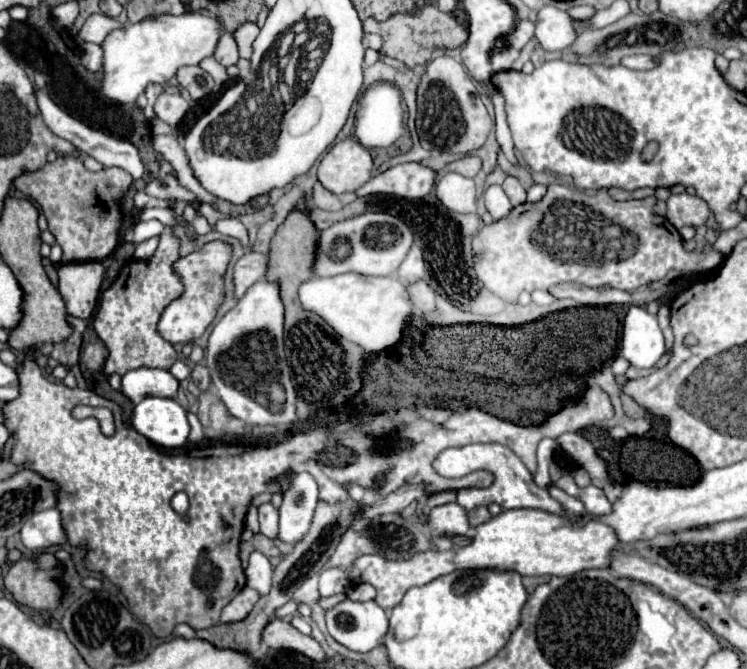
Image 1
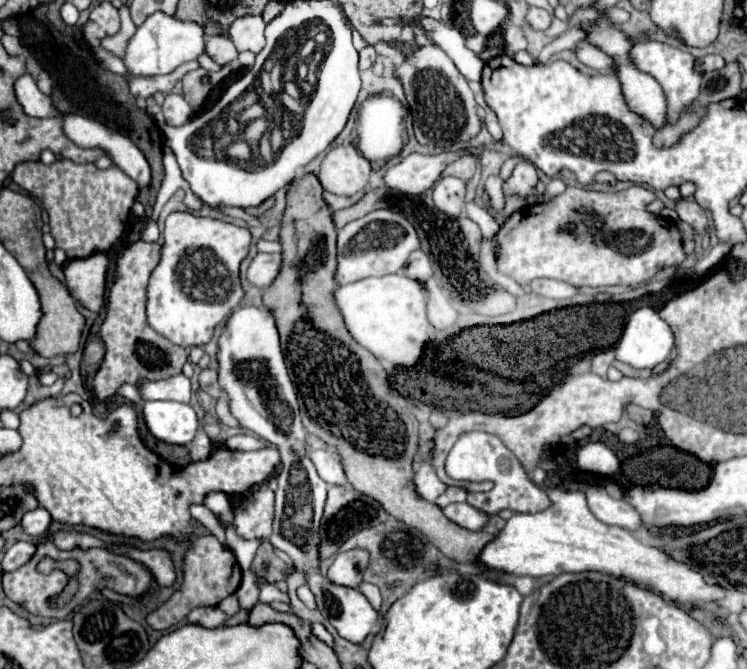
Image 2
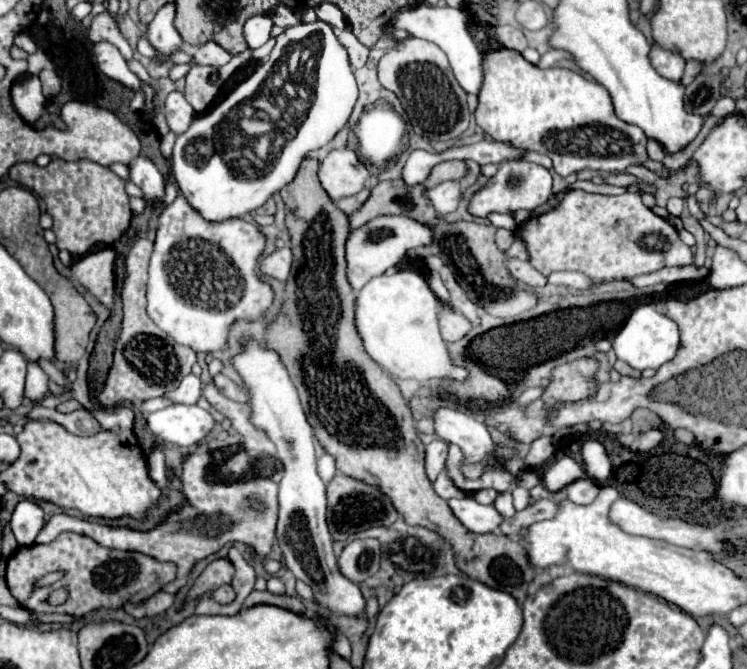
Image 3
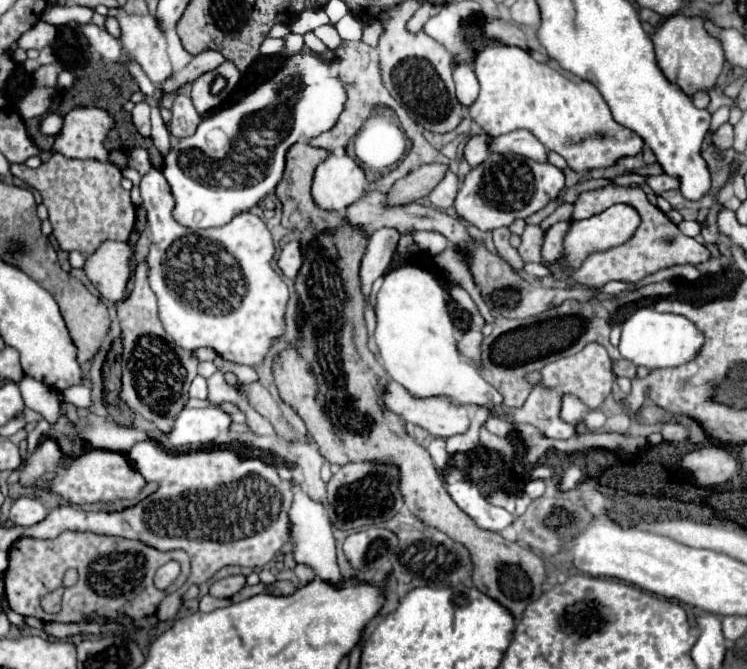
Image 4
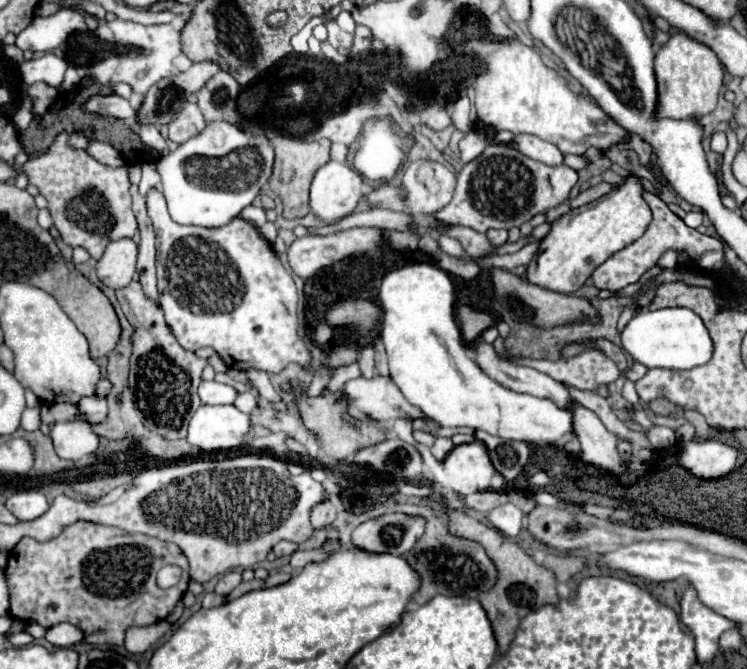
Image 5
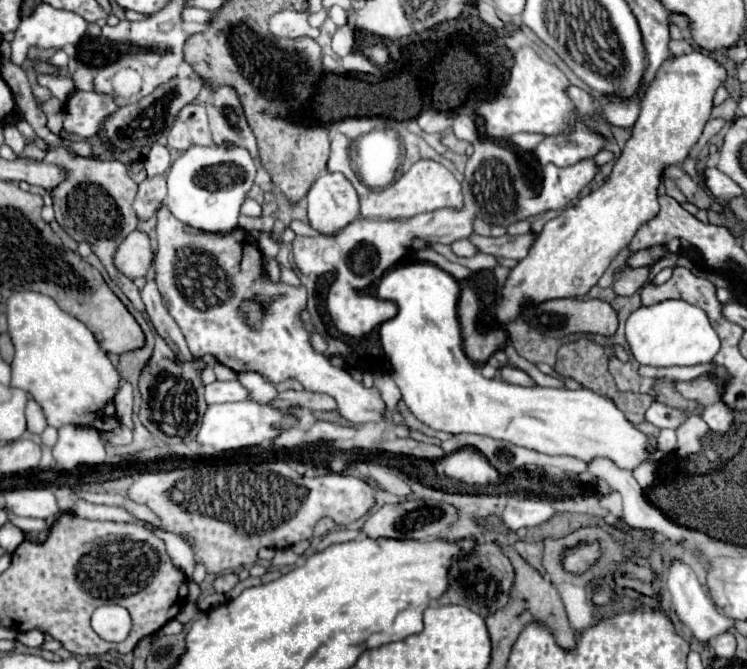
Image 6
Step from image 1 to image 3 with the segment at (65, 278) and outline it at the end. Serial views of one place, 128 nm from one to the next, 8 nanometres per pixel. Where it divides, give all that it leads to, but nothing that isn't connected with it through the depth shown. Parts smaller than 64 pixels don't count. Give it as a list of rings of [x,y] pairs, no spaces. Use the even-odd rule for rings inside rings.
[[[114,250],[90,252],[72,264],[72,276],[106,308],[114,306]]]

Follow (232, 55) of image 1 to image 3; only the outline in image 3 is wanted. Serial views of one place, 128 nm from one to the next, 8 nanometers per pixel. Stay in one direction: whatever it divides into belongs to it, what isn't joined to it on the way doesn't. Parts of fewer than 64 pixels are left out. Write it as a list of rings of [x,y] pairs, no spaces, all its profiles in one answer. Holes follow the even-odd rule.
[[[206,42],[198,46],[194,54],[194,64],[210,64],[210,66],[224,66],[232,58],[230,52],[226,52],[216,42]]]

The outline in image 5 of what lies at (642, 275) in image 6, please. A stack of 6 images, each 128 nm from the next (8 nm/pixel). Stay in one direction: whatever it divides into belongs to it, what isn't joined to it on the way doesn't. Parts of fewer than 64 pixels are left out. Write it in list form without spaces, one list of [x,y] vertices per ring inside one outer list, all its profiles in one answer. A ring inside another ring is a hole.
[[[644,192],[642,198],[646,200],[650,212],[652,212],[652,222],[650,226],[646,228],[646,232],[636,240],[632,242],[630,246],[622,248],[620,252],[616,252],[614,256],[610,256],[604,264],[600,264],[594,272],[592,272],[592,282],[596,288],[604,288],[604,290],[620,290],[628,284],[634,284],[636,280],[640,280],[640,276],[650,270],[652,266],[656,266],[656,262],[660,260],[660,256],[666,252],[666,250],[674,250],[674,252],[684,252],[688,254],[700,268],[704,270],[710,270],[714,264],[722,262],[724,260],[724,246],[718,238],[712,238],[712,236],[706,236],[706,234],[700,234],[698,230],[692,230],[688,228],[674,212],[668,210],[668,206],[656,196],[656,194],[650,194],[650,192]]]

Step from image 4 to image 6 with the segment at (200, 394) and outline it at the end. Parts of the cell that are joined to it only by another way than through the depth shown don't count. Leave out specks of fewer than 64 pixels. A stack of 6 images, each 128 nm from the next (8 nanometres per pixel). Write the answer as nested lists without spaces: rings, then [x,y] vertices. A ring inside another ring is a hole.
[[[212,382],[206,386],[206,394],[204,394],[208,404],[224,404],[224,402],[240,402],[248,398],[248,390],[238,382]]]

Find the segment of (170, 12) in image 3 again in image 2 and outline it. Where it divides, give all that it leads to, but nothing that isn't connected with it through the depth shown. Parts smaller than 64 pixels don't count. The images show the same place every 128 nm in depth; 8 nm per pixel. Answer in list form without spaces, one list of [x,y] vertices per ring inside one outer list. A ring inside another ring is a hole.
[[[156,12],[144,20],[134,32],[134,36],[128,40],[122,62],[126,66],[126,80],[144,78],[144,76],[160,76],[170,74],[178,66],[190,60],[198,60],[200,54],[204,54],[206,46],[206,34],[204,28],[196,22],[178,22],[174,16],[168,16],[164,12]]]

